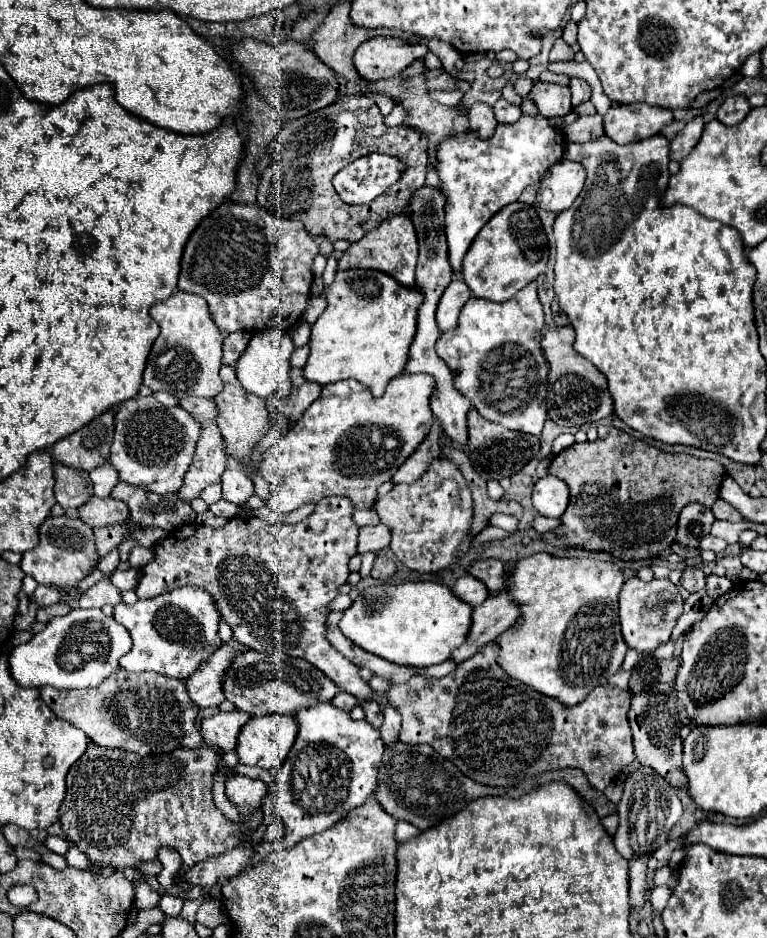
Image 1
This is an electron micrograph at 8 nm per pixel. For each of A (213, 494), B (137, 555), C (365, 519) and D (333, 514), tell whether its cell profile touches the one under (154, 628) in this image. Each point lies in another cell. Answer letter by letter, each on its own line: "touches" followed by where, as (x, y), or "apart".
A: apart
B: apart
C: apart
D: touches (191, 585)

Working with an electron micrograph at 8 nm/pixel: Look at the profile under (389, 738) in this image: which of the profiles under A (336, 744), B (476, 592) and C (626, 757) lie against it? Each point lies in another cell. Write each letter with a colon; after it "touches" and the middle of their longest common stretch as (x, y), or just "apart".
A: touches (381, 739)
B: apart
C: touches (399, 715)

